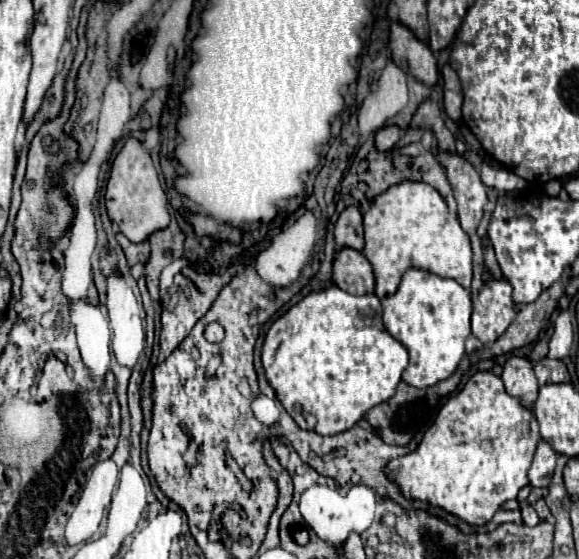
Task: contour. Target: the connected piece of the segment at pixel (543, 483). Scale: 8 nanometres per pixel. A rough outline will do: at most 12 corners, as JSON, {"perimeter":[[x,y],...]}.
{"perimeter":[[541,441],[529,469],[531,487],[549,487],[557,453]]}

